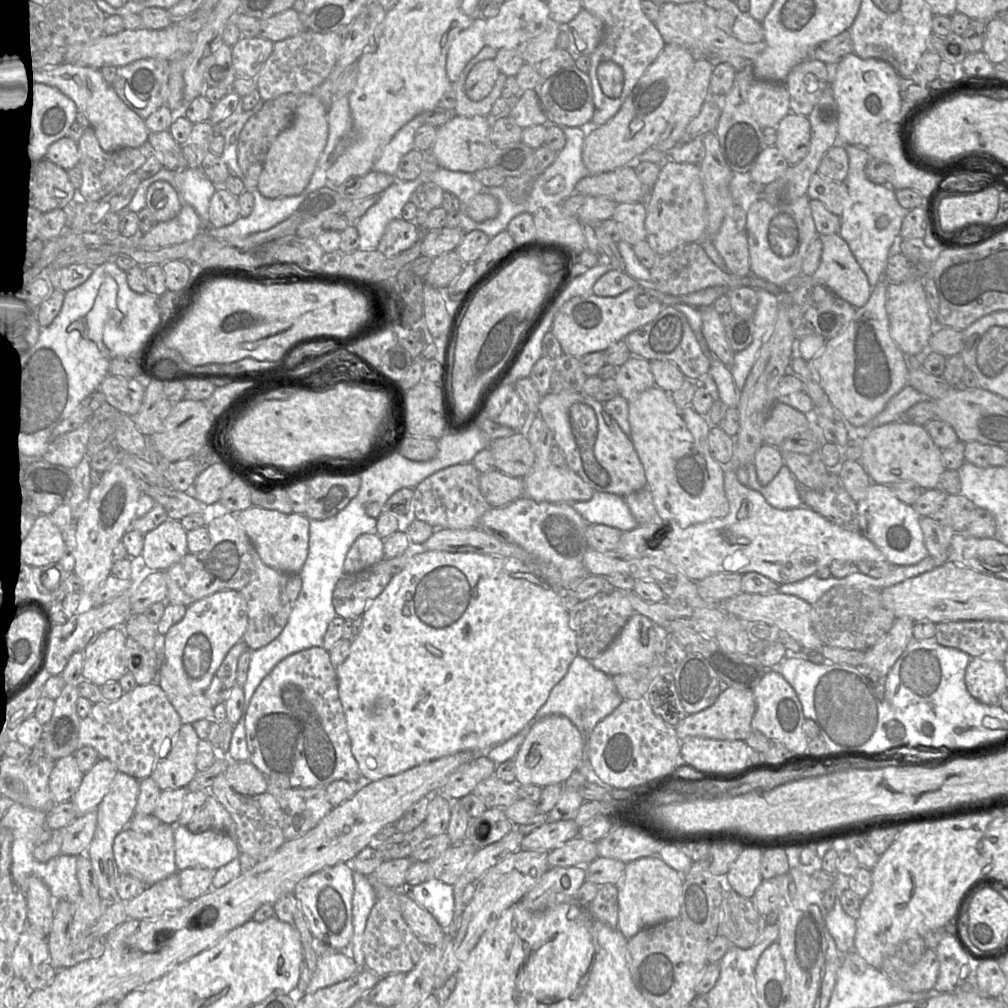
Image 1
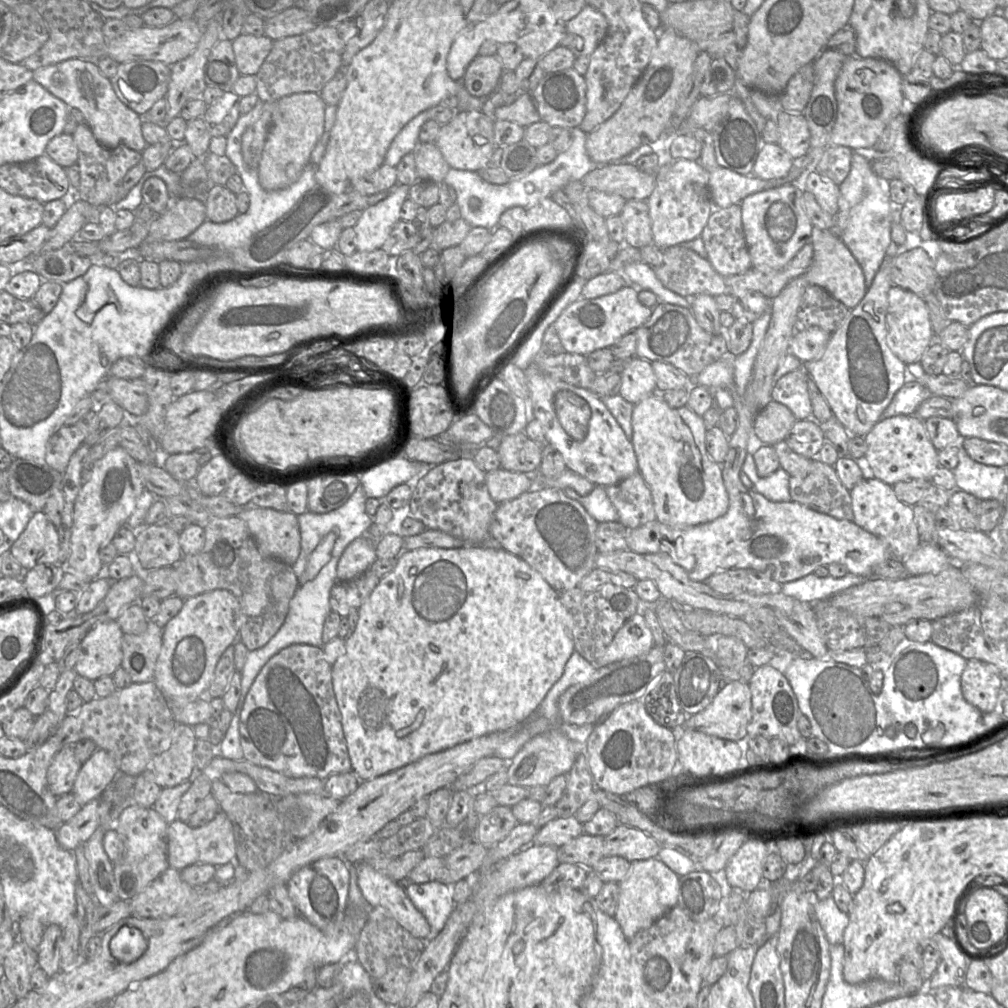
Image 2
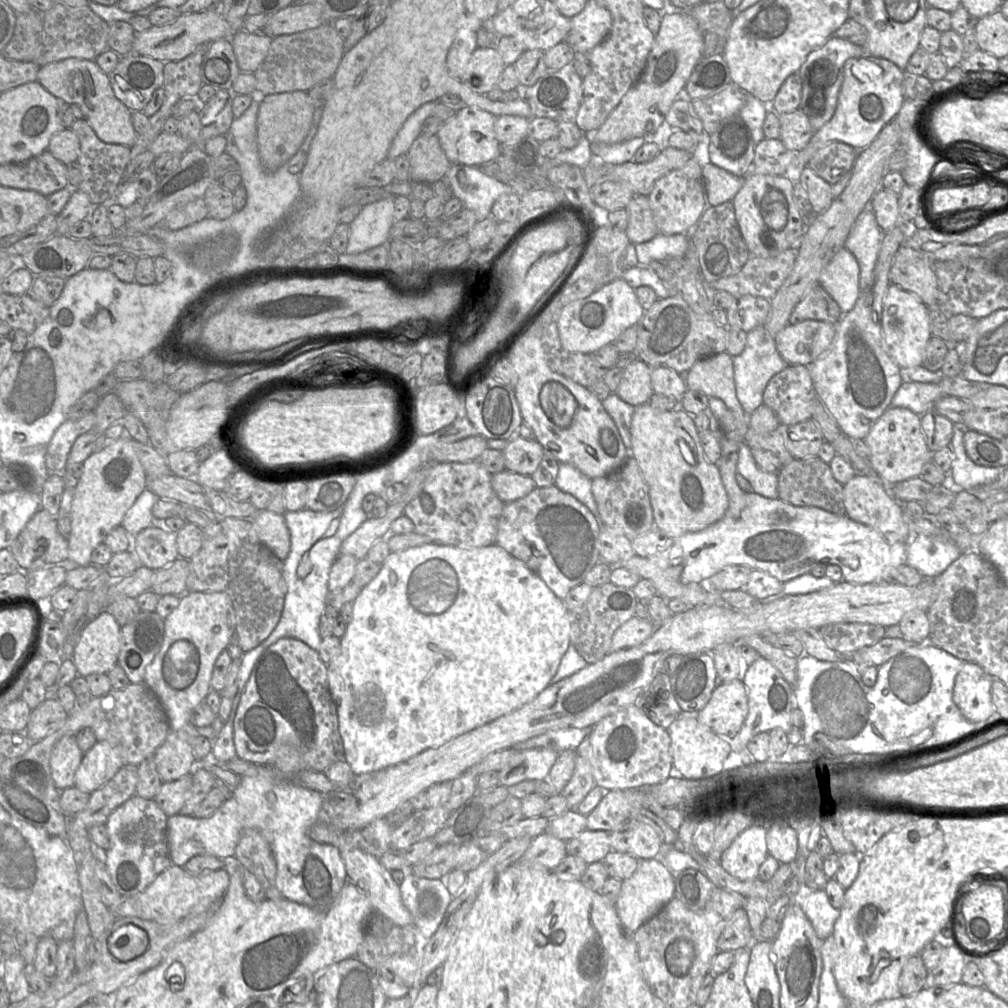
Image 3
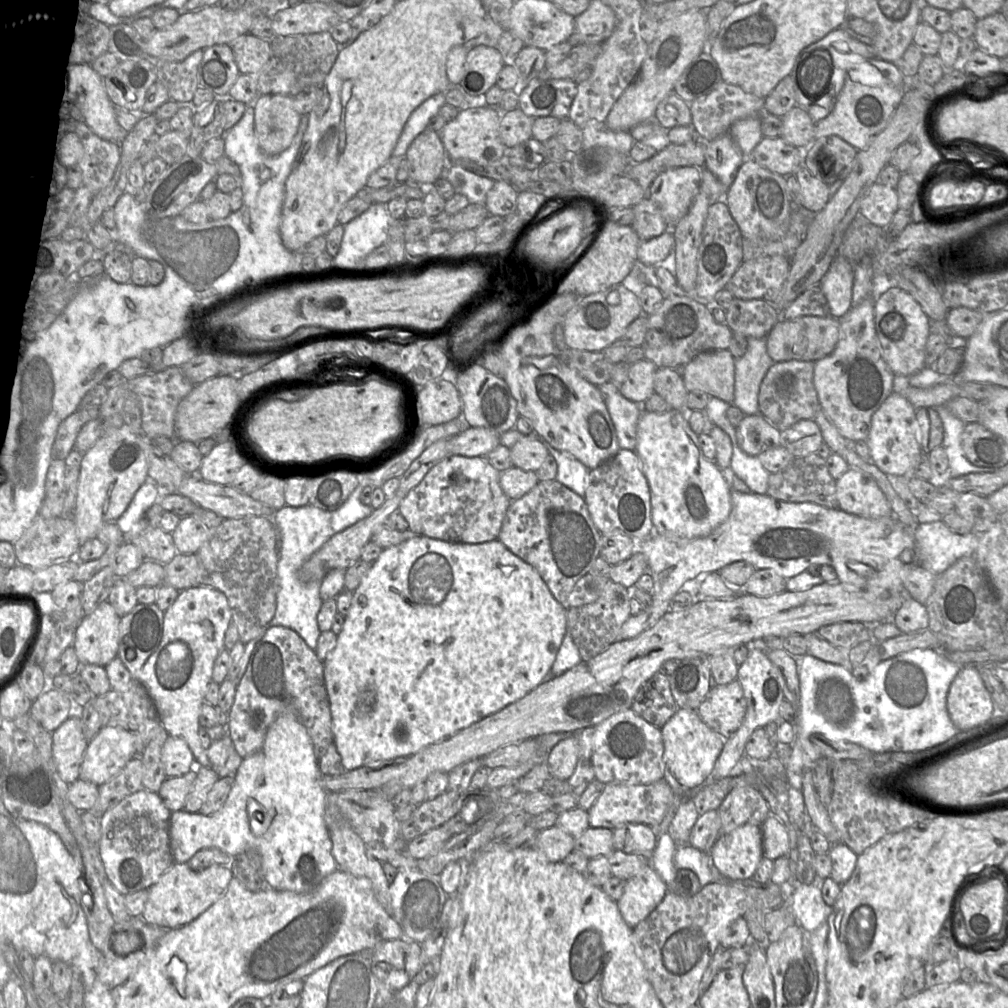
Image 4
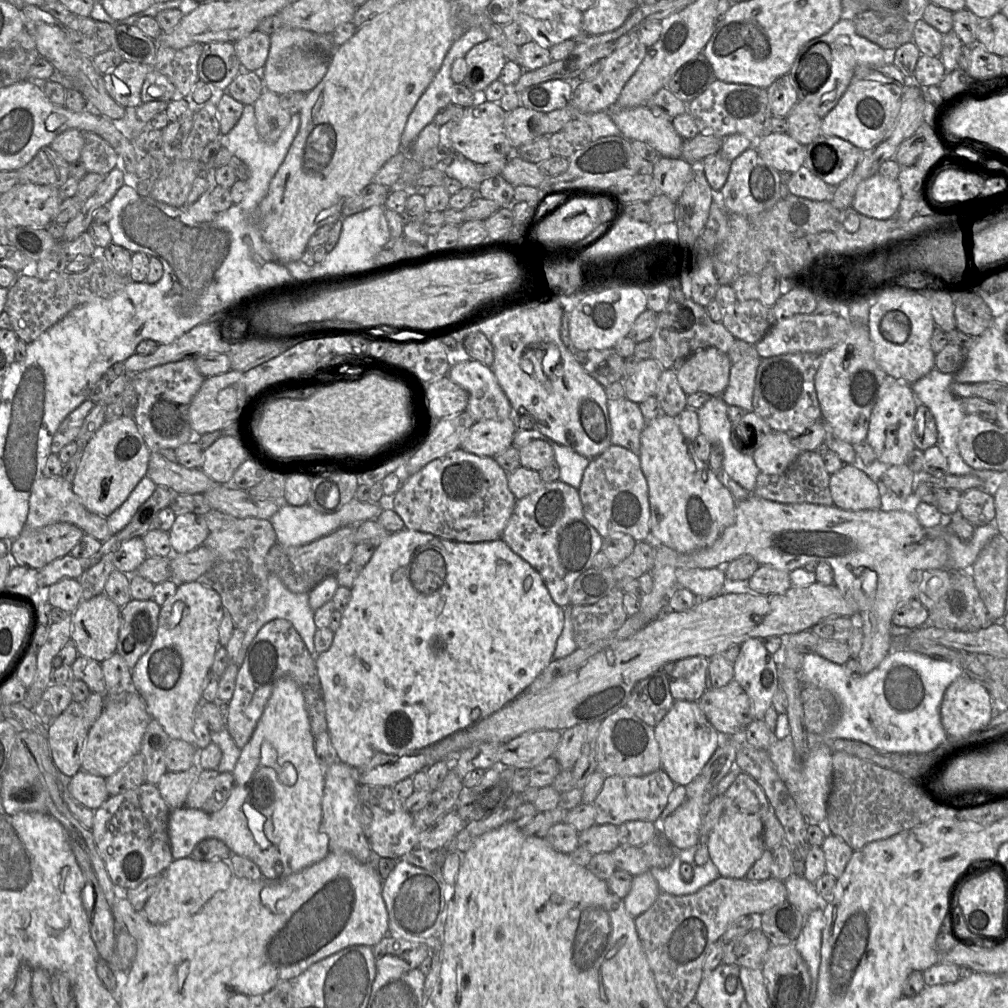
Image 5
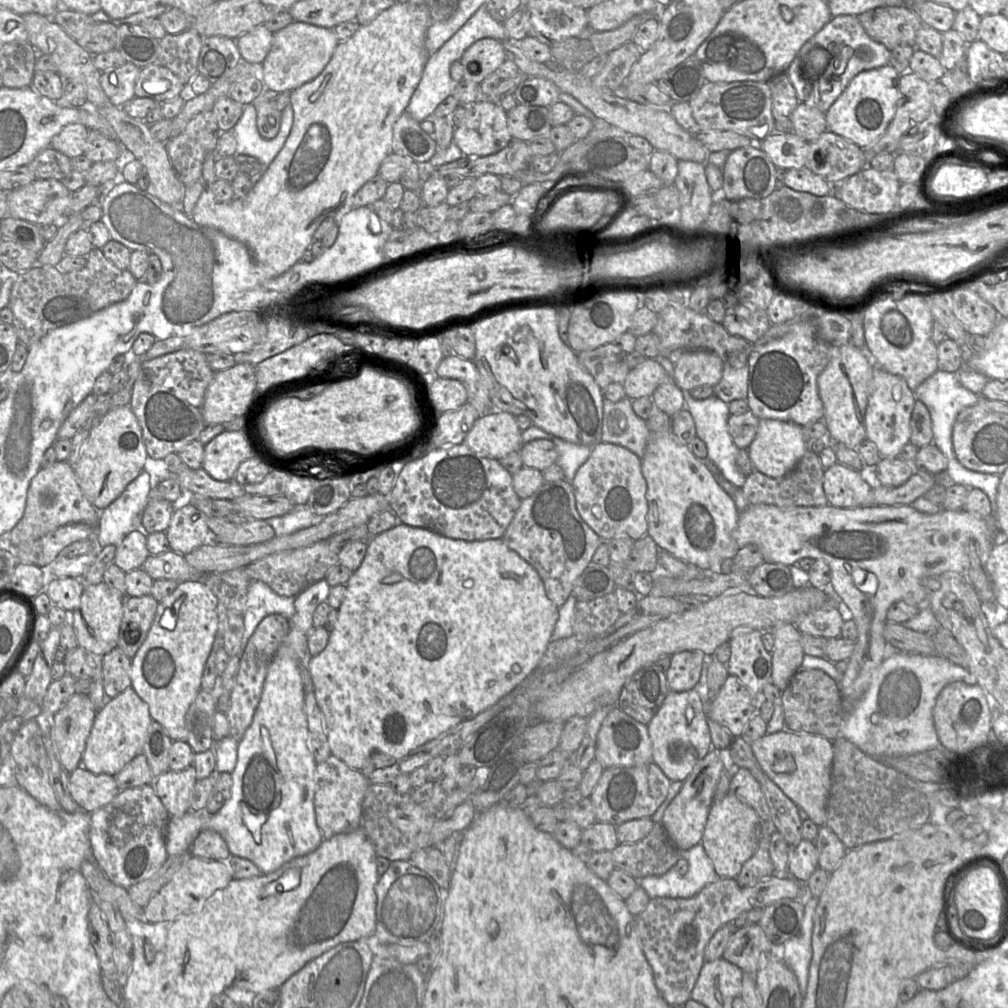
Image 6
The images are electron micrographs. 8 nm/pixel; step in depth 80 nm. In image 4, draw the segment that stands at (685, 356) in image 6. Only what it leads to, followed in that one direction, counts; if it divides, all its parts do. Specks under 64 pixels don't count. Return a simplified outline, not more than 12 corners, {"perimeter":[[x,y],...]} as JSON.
{"perimeter":[[728,349],[698,354],[680,369],[686,390],[732,405]]}

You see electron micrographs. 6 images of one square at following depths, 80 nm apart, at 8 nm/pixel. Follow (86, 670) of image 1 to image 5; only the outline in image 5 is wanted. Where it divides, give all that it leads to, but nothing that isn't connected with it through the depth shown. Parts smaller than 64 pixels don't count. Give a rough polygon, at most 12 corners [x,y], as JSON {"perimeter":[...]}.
{"perimeter":[[105,593],[79,603],[71,639],[101,663],[116,652],[120,609]]}

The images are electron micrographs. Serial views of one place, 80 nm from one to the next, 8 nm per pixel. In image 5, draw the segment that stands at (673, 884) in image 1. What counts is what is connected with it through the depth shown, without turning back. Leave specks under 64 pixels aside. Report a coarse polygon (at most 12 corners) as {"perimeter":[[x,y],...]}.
{"perimeter":[[649,871],[634,876],[623,898],[627,913],[636,918],[660,894]]}

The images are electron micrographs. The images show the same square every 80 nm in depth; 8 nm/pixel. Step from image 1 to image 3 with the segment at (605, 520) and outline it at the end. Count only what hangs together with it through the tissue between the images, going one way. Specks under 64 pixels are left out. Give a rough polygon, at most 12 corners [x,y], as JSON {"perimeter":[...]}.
{"perimeter":[[559,463],[555,485],[578,499],[598,518],[591,480]]}

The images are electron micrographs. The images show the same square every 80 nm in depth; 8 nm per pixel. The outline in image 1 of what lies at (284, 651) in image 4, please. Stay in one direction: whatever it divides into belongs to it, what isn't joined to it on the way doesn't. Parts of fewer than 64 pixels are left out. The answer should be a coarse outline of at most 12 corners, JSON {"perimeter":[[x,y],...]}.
{"perimeter":[[291,654],[255,690],[270,788],[357,782],[336,667]]}

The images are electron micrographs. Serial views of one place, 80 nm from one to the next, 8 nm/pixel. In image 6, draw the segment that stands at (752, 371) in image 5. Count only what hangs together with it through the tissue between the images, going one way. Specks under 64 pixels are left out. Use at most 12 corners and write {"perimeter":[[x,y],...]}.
{"perimeter":[[725,362],[714,396],[726,404],[746,400],[748,364],[733,368]]}

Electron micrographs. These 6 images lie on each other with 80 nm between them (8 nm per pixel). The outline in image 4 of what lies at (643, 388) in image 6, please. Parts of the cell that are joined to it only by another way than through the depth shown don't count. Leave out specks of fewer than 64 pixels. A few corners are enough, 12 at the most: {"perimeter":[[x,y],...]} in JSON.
{"perimeter":[[655,364],[630,365],[619,393],[642,405],[653,393]]}

